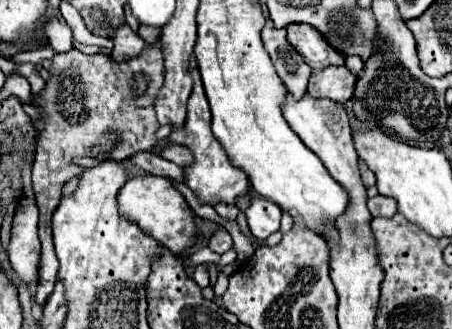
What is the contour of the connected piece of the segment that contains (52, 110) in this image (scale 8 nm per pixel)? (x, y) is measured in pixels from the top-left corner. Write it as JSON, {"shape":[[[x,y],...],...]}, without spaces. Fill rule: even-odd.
{"shape":[[[144,48],[140,56],[130,58],[126,62],[114,62],[110,56],[106,54],[96,54],[96,56],[88,56],[80,50],[68,50],[68,52],[56,52],[50,64],[50,78],[46,80],[46,86],[40,94],[36,94],[32,98],[32,104],[42,108],[42,116],[38,118],[44,128],[38,134],[36,140],[36,152],[34,152],[34,166],[32,166],[32,188],[34,188],[34,196],[36,196],[36,204],[40,208],[40,242],[42,242],[42,254],[40,254],[40,276],[38,276],[38,288],[34,294],[34,302],[38,302],[40,306],[44,306],[44,302],[48,300],[48,296],[54,290],[56,284],[56,274],[58,274],[58,258],[54,252],[54,244],[52,244],[52,214],[56,210],[56,206],[60,204],[62,198],[62,186],[72,180],[76,174],[80,174],[80,166],[72,164],[74,156],[88,156],[90,148],[100,140],[100,136],[104,132],[108,132],[110,128],[118,130],[122,142],[120,146],[112,152],[112,158],[118,160],[128,160],[138,152],[152,152],[154,146],[158,146],[158,138],[156,138],[156,130],[160,128],[156,114],[154,114],[154,96],[160,90],[160,86],[164,84],[164,58],[162,58],[162,50],[160,48]],[[136,74],[144,74],[150,80],[150,86],[146,90],[146,94],[142,98],[132,98],[134,96],[134,82],[132,78]]]}

